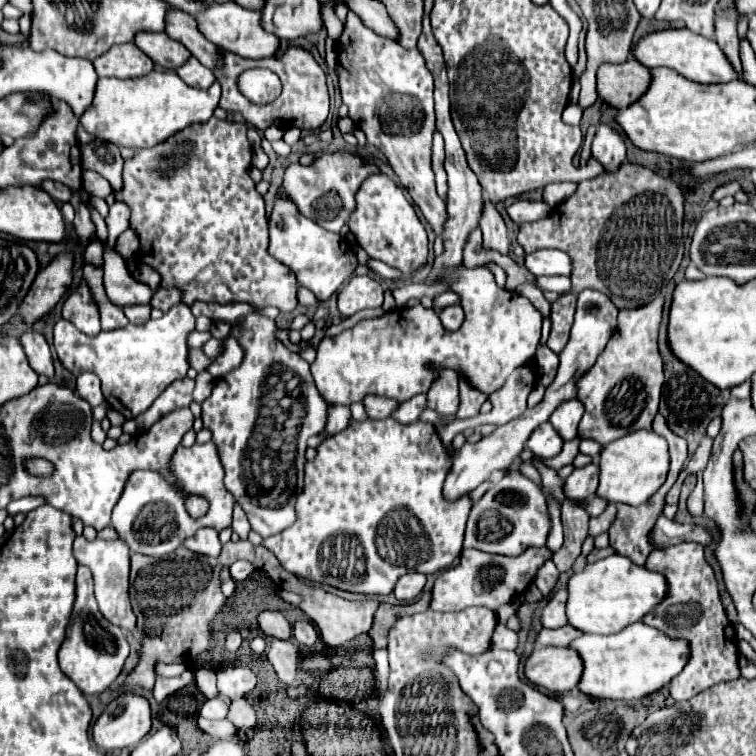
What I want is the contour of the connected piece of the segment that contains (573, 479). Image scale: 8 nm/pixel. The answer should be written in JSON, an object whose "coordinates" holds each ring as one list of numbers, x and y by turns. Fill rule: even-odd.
{"coordinates":[[590,463,582,469,574,469,572,475,566,479,566,495,578,501,594,497,598,489,598,475,600,471,596,463]]}

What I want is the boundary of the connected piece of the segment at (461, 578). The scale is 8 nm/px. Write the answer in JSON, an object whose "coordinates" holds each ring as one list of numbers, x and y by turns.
{"coordinates":[[530,547,518,557,508,557,508,555,492,555,484,553,478,549,464,549,458,565,452,569,446,569,438,575,436,587,432,589,432,603,430,609,440,611,440,613,452,613,452,611,462,611,468,607,488,607,488,609,498,609,506,603,512,601,512,597,524,593,536,571,544,565,546,559,550,559,552,553,546,547]]}

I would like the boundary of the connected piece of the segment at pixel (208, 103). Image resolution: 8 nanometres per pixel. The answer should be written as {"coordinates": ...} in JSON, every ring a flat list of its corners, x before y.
{"coordinates":[[152,71,140,79,98,79,94,101,80,117,80,123,98,139,114,141,118,147,144,149,164,143,192,125,206,123,214,115,220,96,217,80,206,91,194,89,174,71]]}

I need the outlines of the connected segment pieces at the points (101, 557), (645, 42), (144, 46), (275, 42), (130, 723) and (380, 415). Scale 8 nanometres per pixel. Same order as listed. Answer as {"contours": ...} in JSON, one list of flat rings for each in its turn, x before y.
{"contours":[[[76,537,74,541,76,547,76,559,80,565,90,567,94,573,94,583,96,583,96,601,100,607,100,613,112,623,122,629,134,631,136,629,136,615,132,613,130,607,130,597,128,597,128,573,130,573,130,551,128,545,122,539,116,541,104,541,104,539,94,539,88,541,86,537]],[[670,29,670,31,656,31,652,35,642,37,634,47,634,57,642,61,646,67,670,67,682,73,686,79,698,83,728,83,738,79,738,71,732,67,728,57,716,45,714,39,706,39,690,29]],[[138,33,134,43,164,69,178,69,192,57,180,41,170,39,166,33]],[[234,1,222,5,214,3,210,9,206,9,206,13,202,13,202,17,198,17,198,27,202,29,202,33,206,33,206,39,214,41,224,51,232,51,246,59,274,57,280,47,280,39,262,27,262,13,244,9]],[[134,691,116,695,92,727,98,749,116,751,136,745,152,727,150,701]],[[370,395,370,397,366,397,364,405,366,405,366,411,368,411,368,417,372,417,372,419,386,419,386,417,392,415,392,411,398,409,400,401]]]}

